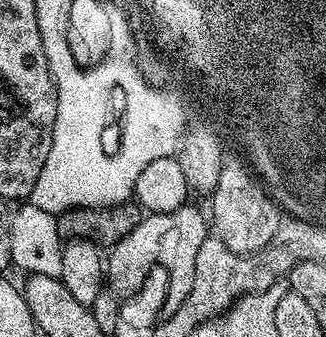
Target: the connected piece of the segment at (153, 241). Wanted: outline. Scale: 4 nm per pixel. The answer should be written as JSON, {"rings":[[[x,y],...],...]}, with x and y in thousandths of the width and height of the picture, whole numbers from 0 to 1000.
{"rings":[[[561,611],[534,629],[479,629],[451,638],[429,659],[429,671],[405,682],[405,694],[368,706],[368,718],[334,739],[331,843],[353,869],[417,869],[442,849],[442,825],[454,825],[460,804],[479,792],[509,795],[521,834],[515,884],[497,911],[497,938],[525,938],[540,932],[540,920],[552,920],[564,884],[589,872],[601,825],[601,760],[638,697],[638,653],[626,629],[620,644],[613,620],[583,614]]]}

